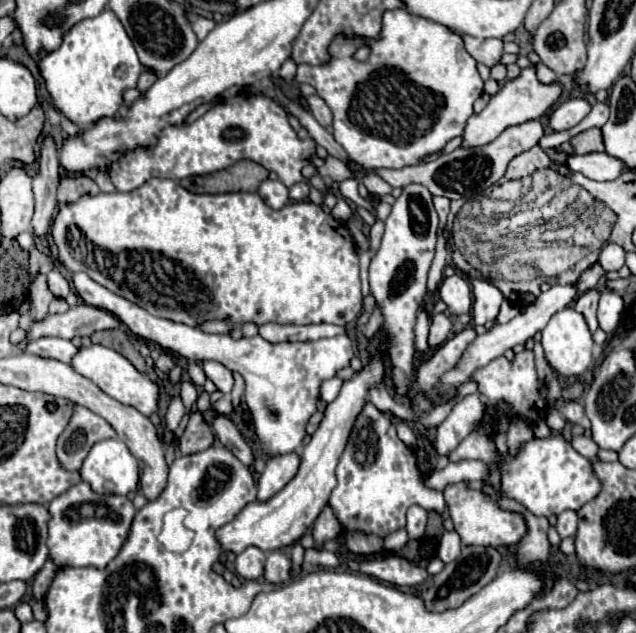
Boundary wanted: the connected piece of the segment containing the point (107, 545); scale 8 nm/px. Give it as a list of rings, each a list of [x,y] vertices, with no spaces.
[[[79,482],[75,488],[59,494],[49,504],[49,556],[51,560],[63,566],[93,566],[105,568],[121,550],[129,536],[129,528],[135,516],[135,506],[127,496],[99,496],[91,492],[87,482]]]

